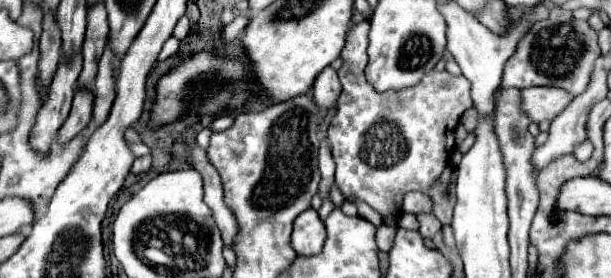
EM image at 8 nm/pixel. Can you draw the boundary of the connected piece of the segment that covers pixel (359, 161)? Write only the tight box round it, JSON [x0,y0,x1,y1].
[328,22,472,220]

